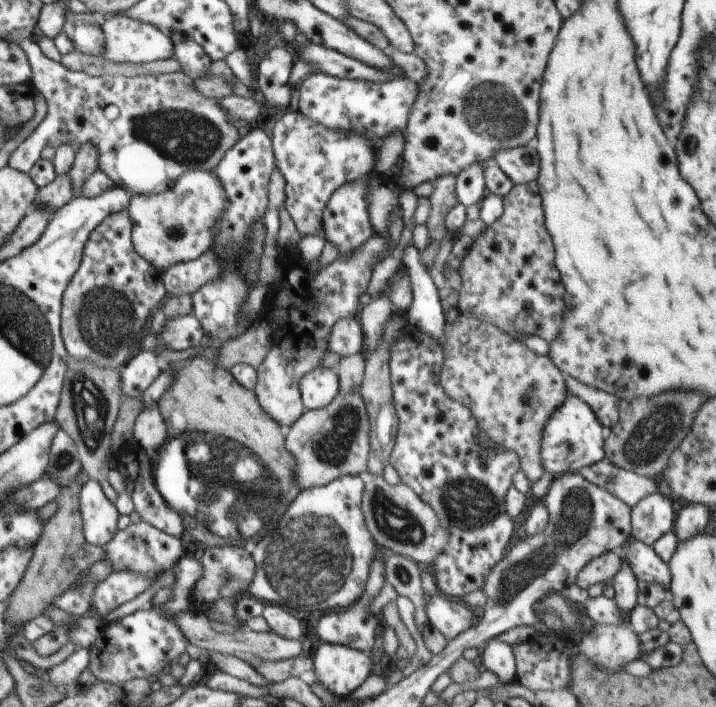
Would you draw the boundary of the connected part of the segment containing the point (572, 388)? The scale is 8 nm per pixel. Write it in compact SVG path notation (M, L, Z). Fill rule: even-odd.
M565 375L565 383L568 394L577 396L587 402L602 426L612 428L618 422L618 403L620 399L616 398L616 395L584 384L570 375Z

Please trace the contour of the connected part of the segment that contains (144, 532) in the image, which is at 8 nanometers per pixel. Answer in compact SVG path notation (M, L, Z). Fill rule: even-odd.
M144 521L131 522L127 527L118 529L102 548L114 571L132 571L149 579L154 579L156 575L172 568L186 554L180 537L169 535Z

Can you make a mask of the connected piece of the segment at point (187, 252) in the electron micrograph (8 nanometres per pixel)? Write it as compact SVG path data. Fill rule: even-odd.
M188 171L170 187L157 195L131 195L128 212L131 218L131 235L138 254L161 272L176 263L198 258L212 246L213 230L224 212L227 198L218 177L208 171Z

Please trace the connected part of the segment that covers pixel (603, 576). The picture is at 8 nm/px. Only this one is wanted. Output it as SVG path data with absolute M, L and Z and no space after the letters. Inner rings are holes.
M610 551L593 558L577 574L575 586L589 589L591 586L611 580L613 576L621 569L621 554L617 551Z

